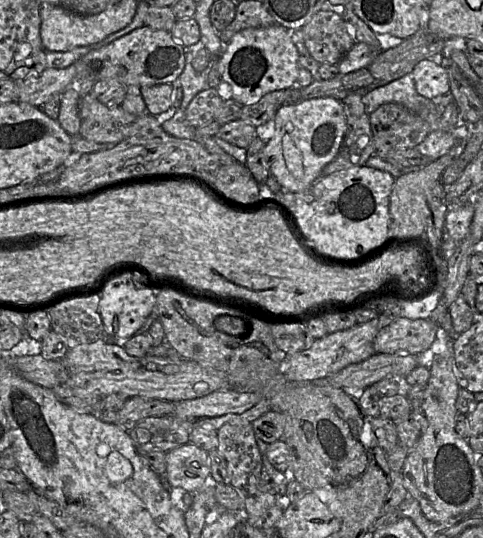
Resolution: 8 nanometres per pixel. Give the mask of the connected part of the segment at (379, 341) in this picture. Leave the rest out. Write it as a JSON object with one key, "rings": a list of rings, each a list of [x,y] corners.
{"rings":[[[397,317],[382,328],[373,342],[375,353],[418,355],[429,349],[438,324],[430,319]]]}

